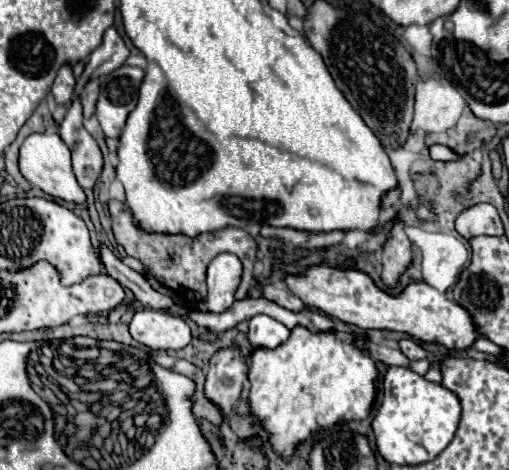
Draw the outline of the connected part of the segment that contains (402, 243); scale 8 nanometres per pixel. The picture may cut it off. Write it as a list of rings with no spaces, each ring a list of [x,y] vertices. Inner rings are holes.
[[[396,222],[392,228],[392,236],[384,244],[384,258],[382,258],[382,282],[388,288],[396,288],[400,284],[402,274],[412,264],[412,248],[408,236],[402,230],[402,224]]]

